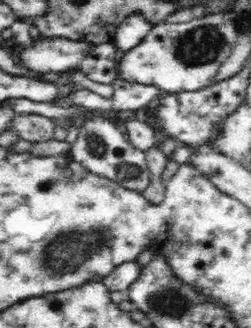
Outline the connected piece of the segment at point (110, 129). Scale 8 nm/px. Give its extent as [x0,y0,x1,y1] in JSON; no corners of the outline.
[70,115,150,195]

